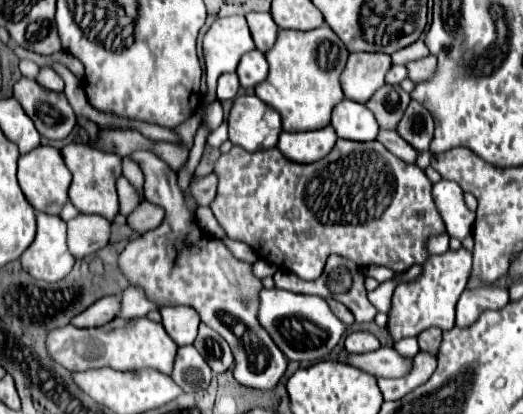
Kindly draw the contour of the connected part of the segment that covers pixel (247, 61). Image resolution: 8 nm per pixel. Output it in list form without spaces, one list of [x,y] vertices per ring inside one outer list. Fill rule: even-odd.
[[[254,49],[254,51],[248,51],[246,55],[242,55],[236,73],[238,73],[240,85],[244,89],[252,89],[258,83],[262,83],[266,79],[266,75],[268,75],[268,63],[266,63],[264,53]]]

